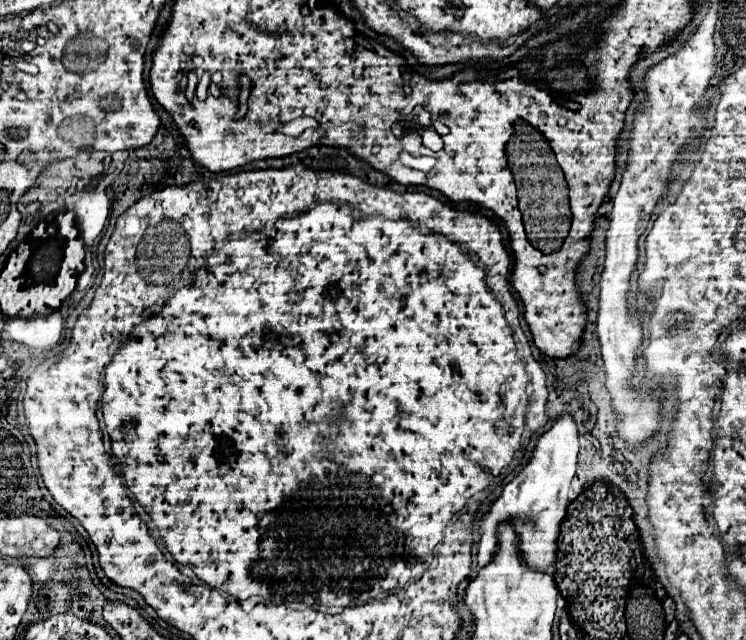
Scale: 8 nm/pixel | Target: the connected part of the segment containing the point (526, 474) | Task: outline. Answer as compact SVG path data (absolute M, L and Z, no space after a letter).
M563 413L555 419L549 431L539 435L533 455L523 467L523 471L511 483L503 487L501 495L493 501L489 511L483 513L479 521L481 537L477 543L479 567L487 565L495 553L497 523L505 519L513 519L515 531L519 533L519 541L521 541L519 549L523 551L523 559L527 561L527 565L537 571L549 571L549 565L555 561L555 551L557 551L555 541L559 537L559 525L569 505L569 483L575 475L577 453L579 453L579 431L577 431L575 417L569 413Z

